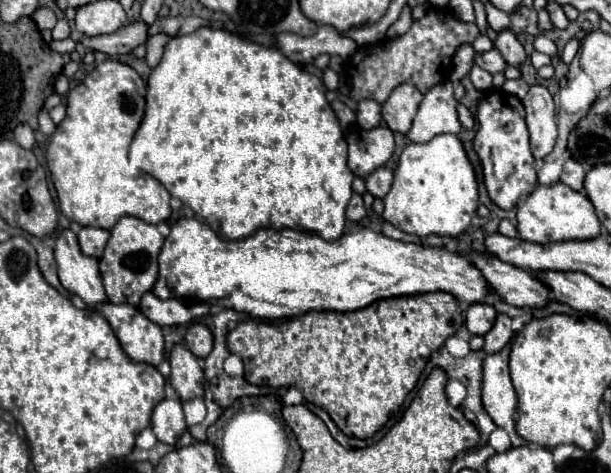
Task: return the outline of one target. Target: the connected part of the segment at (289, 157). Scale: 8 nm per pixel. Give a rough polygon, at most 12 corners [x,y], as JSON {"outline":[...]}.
{"outline":[[173,37],[131,165],[225,239],[335,241],[353,195],[319,77]]}

